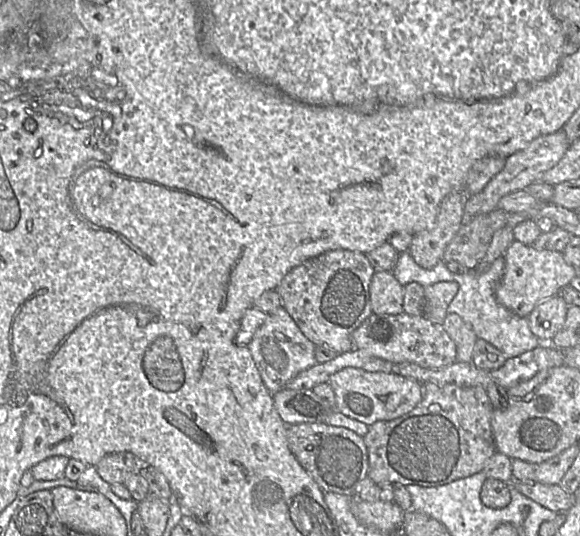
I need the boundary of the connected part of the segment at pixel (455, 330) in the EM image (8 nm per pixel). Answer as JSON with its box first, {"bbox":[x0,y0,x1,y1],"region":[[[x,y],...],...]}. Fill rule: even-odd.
{"bbox":[442,314,478,363],"region":[[[448,314],[442,327],[456,345],[456,362],[471,363],[474,346],[478,340],[473,329],[457,314]]]}

